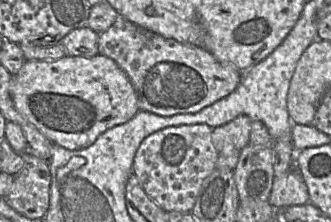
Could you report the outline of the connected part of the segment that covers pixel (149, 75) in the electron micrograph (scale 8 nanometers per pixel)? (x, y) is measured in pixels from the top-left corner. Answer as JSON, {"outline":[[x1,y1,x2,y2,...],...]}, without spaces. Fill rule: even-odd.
{"outline":[[119,16,109,29,99,33,99,54,113,59,126,73,137,94,139,109,160,116,198,112,229,95,242,79,240,69,219,61,206,49,165,38,123,16]]}

